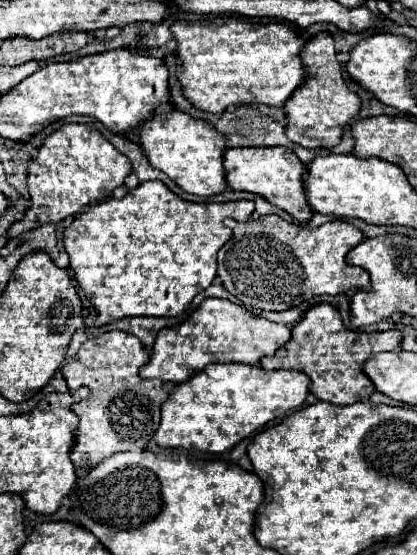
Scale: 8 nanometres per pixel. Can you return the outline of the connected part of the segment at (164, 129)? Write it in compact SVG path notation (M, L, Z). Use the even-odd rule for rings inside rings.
M185 112L155 114L139 126L139 136L141 148L151 166L163 170L185 192L195 196L213 196L227 190L223 168L223 154L227 148L223 134L219 134L213 126L207 126L207 122L199 122L199 118L191 118Z

